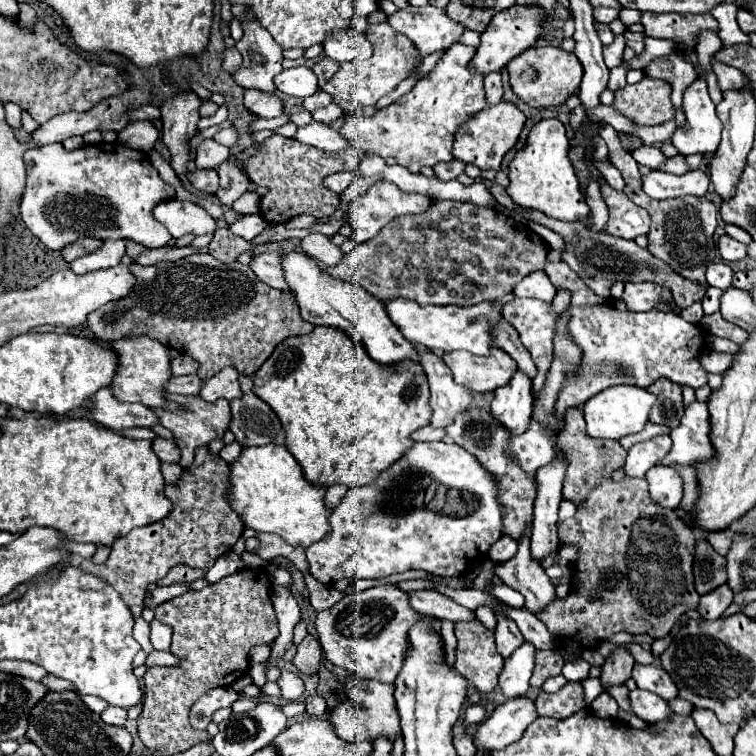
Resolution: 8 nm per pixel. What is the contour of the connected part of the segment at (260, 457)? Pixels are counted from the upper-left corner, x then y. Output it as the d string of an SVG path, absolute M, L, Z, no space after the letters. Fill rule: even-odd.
M263 445L243 449L241 457L231 465L231 507L239 513L245 527L255 531L277 533L293 547L309 547L317 543L329 531L329 513L331 509L325 505L327 487L309 485L305 481L305 473L301 473L301 465L283 445Z

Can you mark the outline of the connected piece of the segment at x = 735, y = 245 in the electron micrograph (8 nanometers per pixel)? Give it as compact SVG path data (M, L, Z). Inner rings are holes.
M721 235L717 247L719 247L719 253L725 261L741 261L747 255L747 247L743 243L731 239L729 235Z

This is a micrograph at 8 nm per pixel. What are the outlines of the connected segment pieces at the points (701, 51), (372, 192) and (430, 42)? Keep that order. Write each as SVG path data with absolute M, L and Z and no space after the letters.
M705 29L705 31L701 31L697 35L695 49L697 49L697 57L701 61L701 67L709 71L709 57L721 49L721 39L719 39L719 35L715 31Z
M379 181L375 185L371 185L367 189L367 193L363 197L359 197L357 201L353 201L349 205L347 210L347 218L351 228L353 229L353 235L351 238L356 243L363 243L369 241L371 237L375 237L389 221L397 219L397 217L403 217L403 215L417 215L417 213L425 213L431 205L431 199L425 197L425 195L407 195L403 193L397 185L389 183L389 181Z
M408 5L393 15L389 15L387 23L395 31L405 33L419 49L419 57L417 57L413 73L409 73L409 77L415 77L419 73L423 59L427 55L449 49L451 45L455 45L459 41L459 37L465 31L465 25L453 21L445 9L431 5L424 7Z

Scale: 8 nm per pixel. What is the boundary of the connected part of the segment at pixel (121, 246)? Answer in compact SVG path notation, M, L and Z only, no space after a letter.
M105 239L102 240L103 247L95 253L89 253L85 257L79 257L71 263L71 269L75 273L87 273L117 265L125 254L125 243L123 240Z

